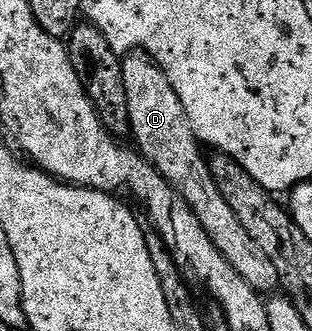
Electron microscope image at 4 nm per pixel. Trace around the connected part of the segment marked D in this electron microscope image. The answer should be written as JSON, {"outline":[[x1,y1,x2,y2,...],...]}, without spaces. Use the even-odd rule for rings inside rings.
{"outline":[[133,50,122,55,123,79,125,80,125,100,129,108,131,121,130,137,135,138,134,145,166,182,183,197,185,204,201,220,201,228,209,232,209,240,217,246,217,252,233,264,237,276,245,280,253,289,260,292,276,289,279,286,279,273,273,268,273,260,265,256,264,250,257,245,245,232,241,220,233,213,233,208,225,201,225,196,217,189,217,184,211,175,211,163,204,147,195,137,189,124,189,116,185,108,181,108,181,100,177,100,177,92,173,92,173,84,144,50]]}

